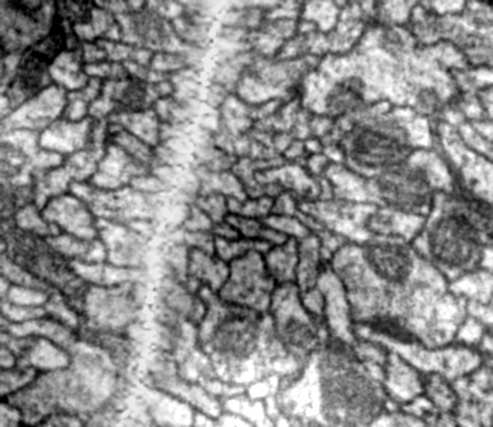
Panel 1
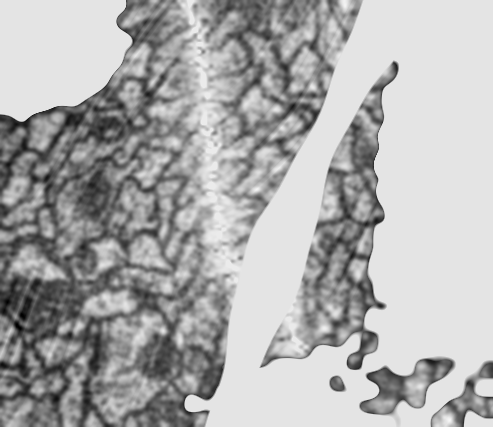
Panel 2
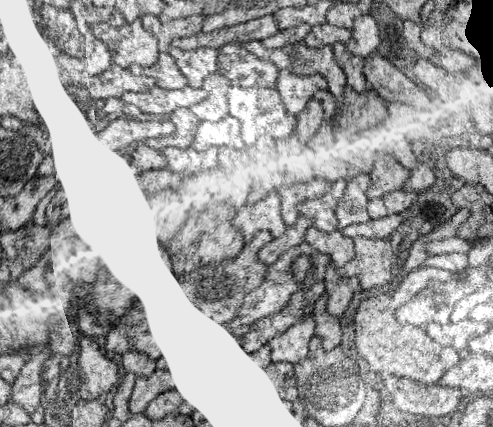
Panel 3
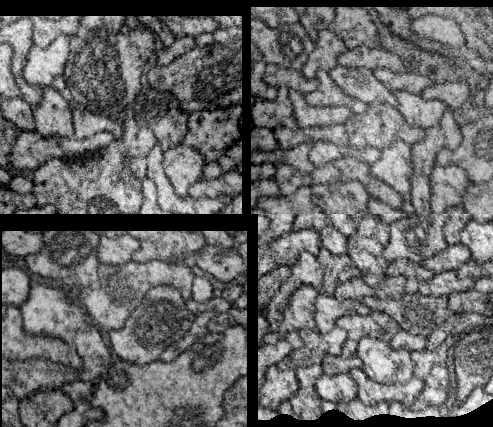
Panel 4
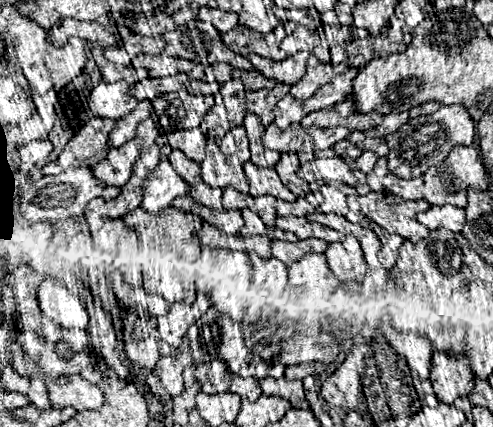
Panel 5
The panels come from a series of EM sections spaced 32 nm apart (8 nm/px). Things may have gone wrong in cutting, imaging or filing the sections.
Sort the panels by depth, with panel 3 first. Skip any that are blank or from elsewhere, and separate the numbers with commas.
3, 2, 1, 4, 5

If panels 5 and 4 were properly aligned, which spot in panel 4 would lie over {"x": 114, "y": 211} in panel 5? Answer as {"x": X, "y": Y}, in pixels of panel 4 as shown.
{"x": 433, "y": 136}

